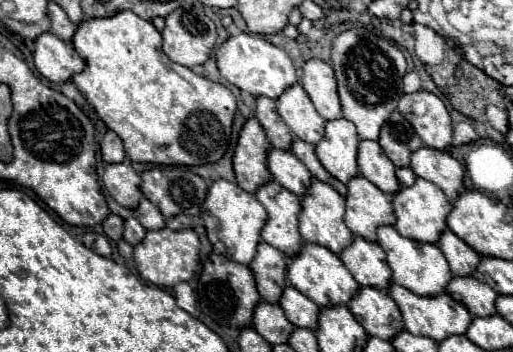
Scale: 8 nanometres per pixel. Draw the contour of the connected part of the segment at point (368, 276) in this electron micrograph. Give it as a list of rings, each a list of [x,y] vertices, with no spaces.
[[[354,235],[354,241],[338,257],[362,287],[388,289],[392,275],[386,255],[378,243]]]

